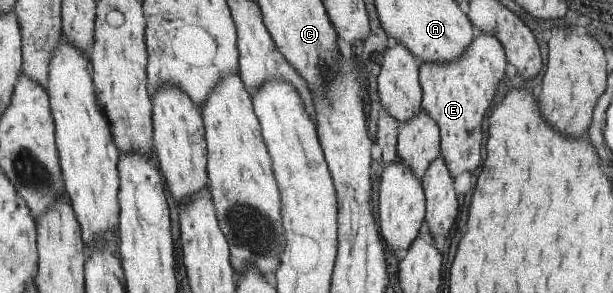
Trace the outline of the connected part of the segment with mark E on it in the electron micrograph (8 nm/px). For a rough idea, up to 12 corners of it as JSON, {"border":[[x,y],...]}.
{"border":[[476,32],[452,63],[418,67],[452,180],[481,164],[481,120],[506,56]]}

